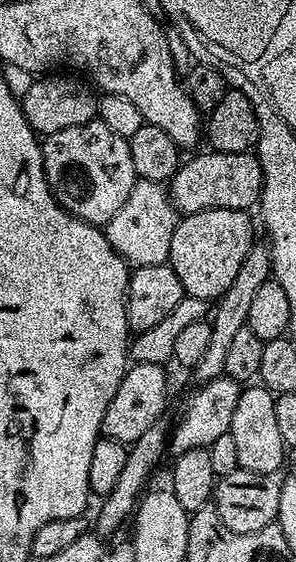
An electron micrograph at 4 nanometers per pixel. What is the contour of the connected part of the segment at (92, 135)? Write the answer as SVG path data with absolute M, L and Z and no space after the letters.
M97 118L46 137L42 141L43 165L56 202L86 224L105 226L111 221L125 198L129 198L137 179L127 141L128 137L113 134Z

